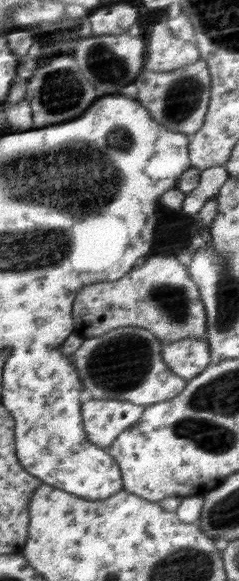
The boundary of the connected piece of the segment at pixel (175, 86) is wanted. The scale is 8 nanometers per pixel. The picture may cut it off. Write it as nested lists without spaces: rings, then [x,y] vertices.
[[[201,57],[194,64],[178,70],[152,72],[143,69],[133,85],[137,87],[135,91],[139,91],[133,95],[160,124],[185,135],[192,135],[202,129],[210,100],[211,74],[207,70],[207,62]]]

